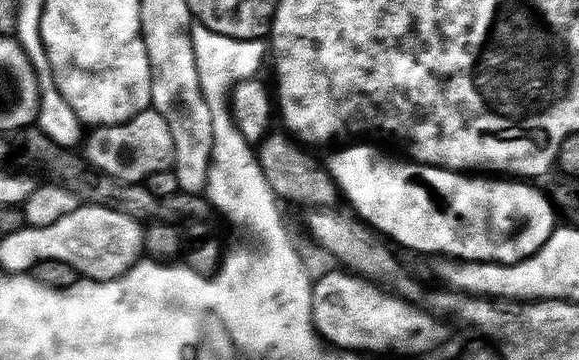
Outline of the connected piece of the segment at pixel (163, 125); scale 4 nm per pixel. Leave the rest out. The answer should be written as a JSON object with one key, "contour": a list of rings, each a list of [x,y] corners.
{"contour":[[[154,110],[140,112],[135,118],[131,118],[125,124],[117,124],[113,128],[104,129],[103,134],[97,134],[93,140],[93,153],[90,154],[89,160],[96,171],[117,180],[121,184],[140,184],[144,185],[145,180],[152,176],[157,176],[160,172],[165,172],[174,167],[178,157],[178,143],[173,142],[173,132],[169,129],[169,124]]]}

